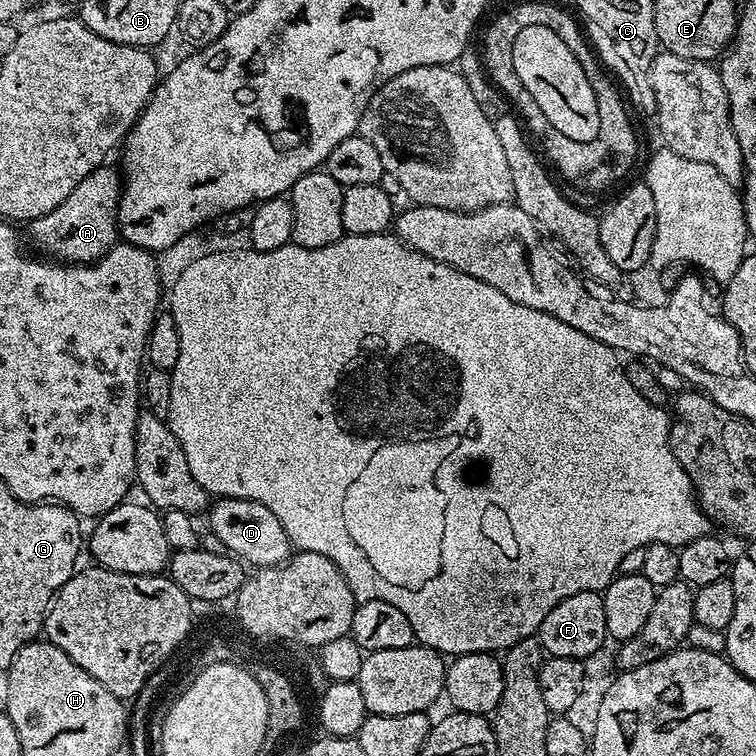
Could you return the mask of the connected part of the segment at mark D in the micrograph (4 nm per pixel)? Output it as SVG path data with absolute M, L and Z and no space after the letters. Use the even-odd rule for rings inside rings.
M226 496L217 499L206 513L207 531L213 532L222 540L226 553L253 569L278 568L285 564L294 549L286 530L282 530L282 522L274 518L262 502L250 502L246 498ZM252 564L252 565L251 565Z

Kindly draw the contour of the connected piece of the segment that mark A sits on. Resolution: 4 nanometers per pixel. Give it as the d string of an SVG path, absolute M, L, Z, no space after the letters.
M109 166L95 168L59 206L54 206L50 214L31 221L27 225L32 240L41 248L45 257L66 264L94 264L118 243L118 206L122 176Z

